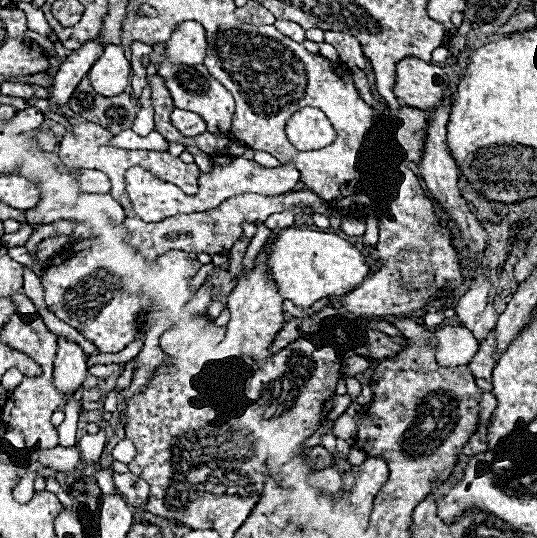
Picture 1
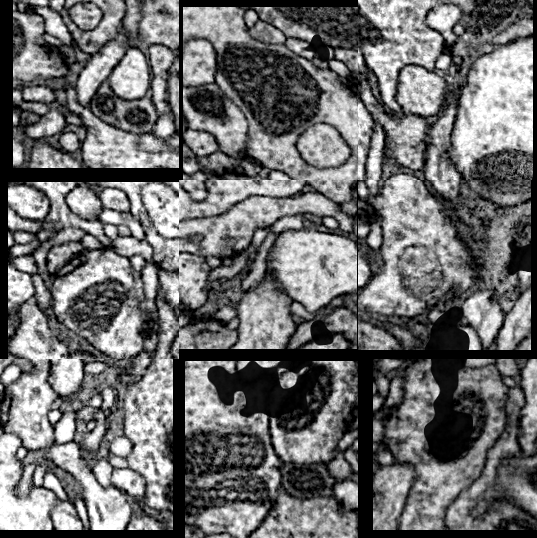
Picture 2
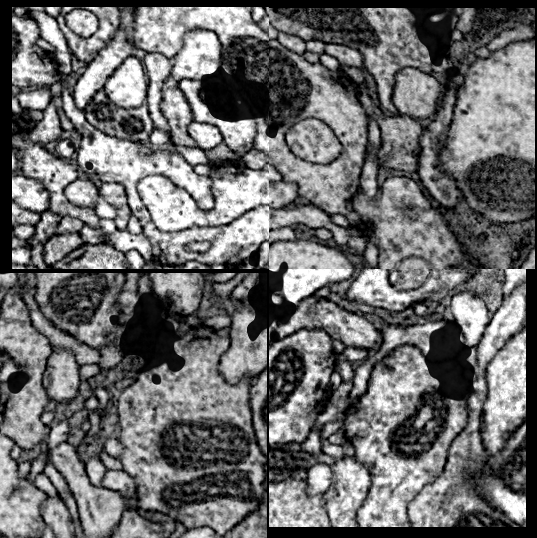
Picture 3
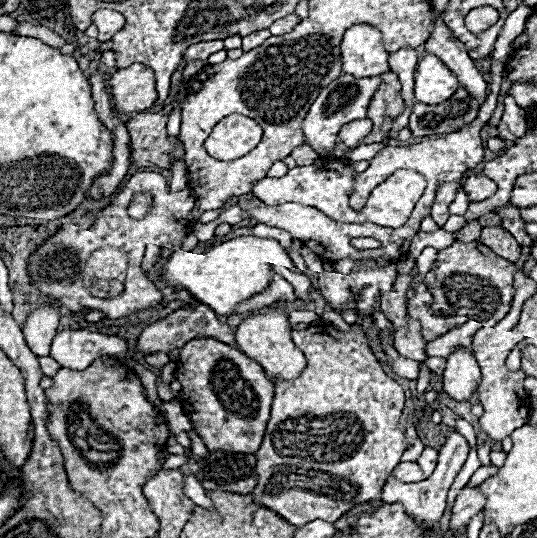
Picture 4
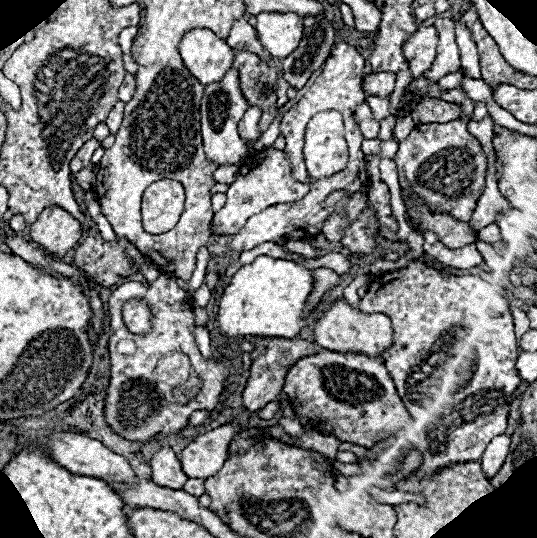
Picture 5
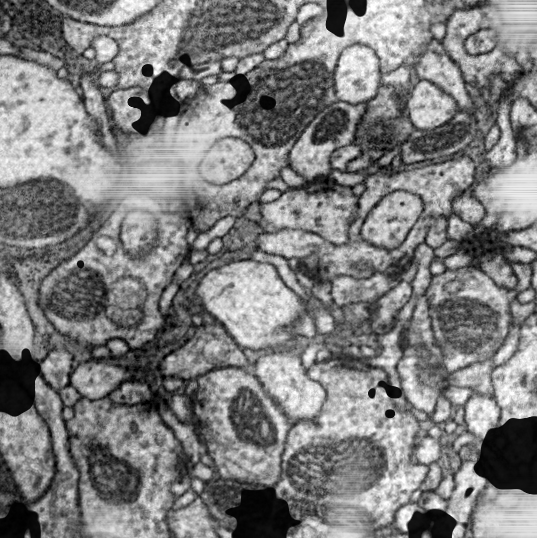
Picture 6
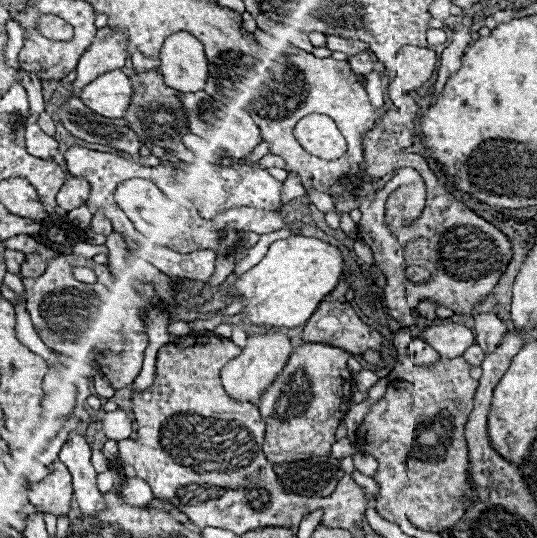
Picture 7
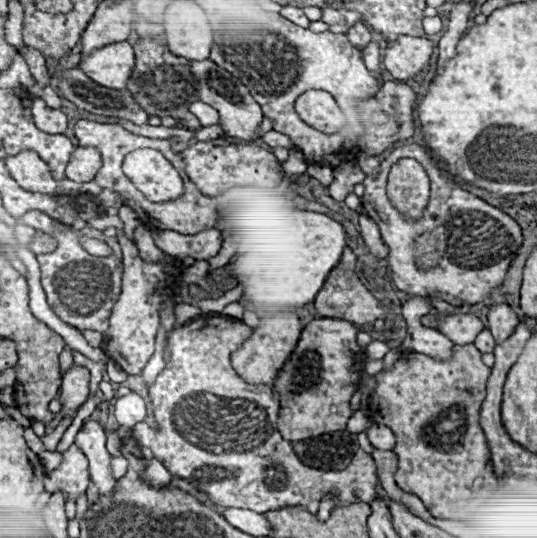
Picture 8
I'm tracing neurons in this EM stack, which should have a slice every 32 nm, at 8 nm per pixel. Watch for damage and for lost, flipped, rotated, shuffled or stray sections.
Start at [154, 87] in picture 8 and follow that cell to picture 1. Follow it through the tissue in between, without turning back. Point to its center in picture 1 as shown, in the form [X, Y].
[163, 106]

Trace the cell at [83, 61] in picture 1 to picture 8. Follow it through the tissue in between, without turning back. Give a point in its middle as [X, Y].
[114, 18]

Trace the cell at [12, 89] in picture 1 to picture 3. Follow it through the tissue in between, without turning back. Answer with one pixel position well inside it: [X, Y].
[37, 101]

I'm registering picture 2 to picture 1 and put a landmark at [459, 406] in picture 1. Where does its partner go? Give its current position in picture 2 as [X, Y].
[488, 406]

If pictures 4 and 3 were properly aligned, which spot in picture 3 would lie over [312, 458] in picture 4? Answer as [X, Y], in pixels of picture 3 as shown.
[209, 465]

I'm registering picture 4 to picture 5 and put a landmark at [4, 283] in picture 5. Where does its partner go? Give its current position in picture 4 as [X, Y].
[62, 94]

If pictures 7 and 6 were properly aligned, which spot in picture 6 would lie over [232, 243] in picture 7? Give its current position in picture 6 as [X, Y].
[314, 267]

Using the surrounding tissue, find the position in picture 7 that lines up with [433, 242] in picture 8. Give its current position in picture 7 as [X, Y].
[426, 253]

